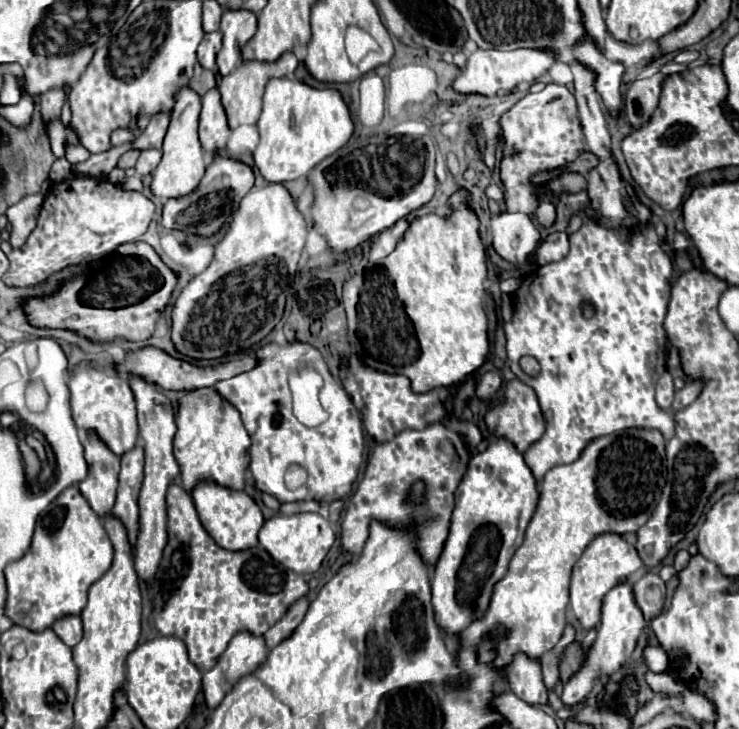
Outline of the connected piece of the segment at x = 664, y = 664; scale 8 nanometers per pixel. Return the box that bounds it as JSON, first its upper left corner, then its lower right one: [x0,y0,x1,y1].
[644,642,668,672]

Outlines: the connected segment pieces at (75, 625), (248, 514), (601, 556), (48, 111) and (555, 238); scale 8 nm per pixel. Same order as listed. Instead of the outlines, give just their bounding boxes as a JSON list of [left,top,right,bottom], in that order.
[[52,616,82,648],[192,480,264,550],[570,532,644,630],[38,88,66,122],[536,232,568,264]]

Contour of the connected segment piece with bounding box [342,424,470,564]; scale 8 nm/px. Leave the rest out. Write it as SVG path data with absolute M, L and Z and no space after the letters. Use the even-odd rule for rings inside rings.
M430 424L424 430L402 430L394 440L376 444L368 458L364 480L350 498L346 516L342 520L344 550L352 554L362 550L368 538L370 520L374 518L396 528L416 524L420 554L428 564L434 564L448 538L450 514L454 510L454 492L466 472L468 460L470 452L462 444L460 436L442 424ZM416 480L426 482L426 498L420 504L406 500L408 490Z

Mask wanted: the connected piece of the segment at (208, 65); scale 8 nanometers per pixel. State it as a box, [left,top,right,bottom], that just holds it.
[196,32,222,70]

